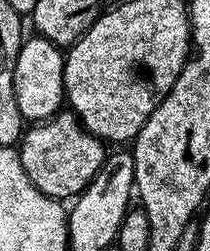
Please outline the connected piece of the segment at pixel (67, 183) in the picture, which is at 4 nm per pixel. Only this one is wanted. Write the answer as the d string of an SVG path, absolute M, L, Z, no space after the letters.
M60 110L49 120L32 123L17 145L21 166L25 166L29 182L33 182L41 194L60 202L78 197L91 185L109 155L108 149L103 148L106 148L104 141L87 131L78 116L70 110Z

